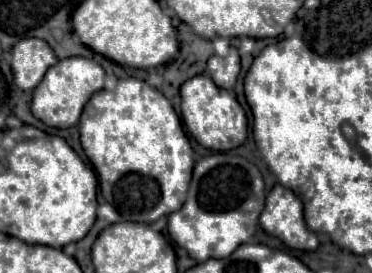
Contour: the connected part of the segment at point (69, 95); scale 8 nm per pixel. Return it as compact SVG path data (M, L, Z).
M87 57L59 59L53 67L49 67L43 81L35 87L31 113L49 127L57 127L57 129L73 127L79 123L81 111L89 101L89 97L103 89L103 79L105 79L105 71L93 59Z

